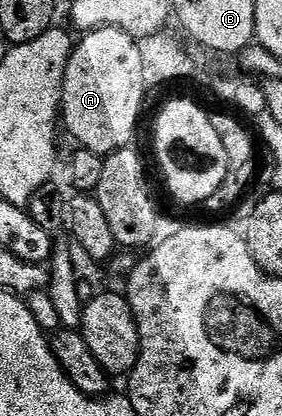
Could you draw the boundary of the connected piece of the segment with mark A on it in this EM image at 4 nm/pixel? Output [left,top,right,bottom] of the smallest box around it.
[61,28,148,157]

